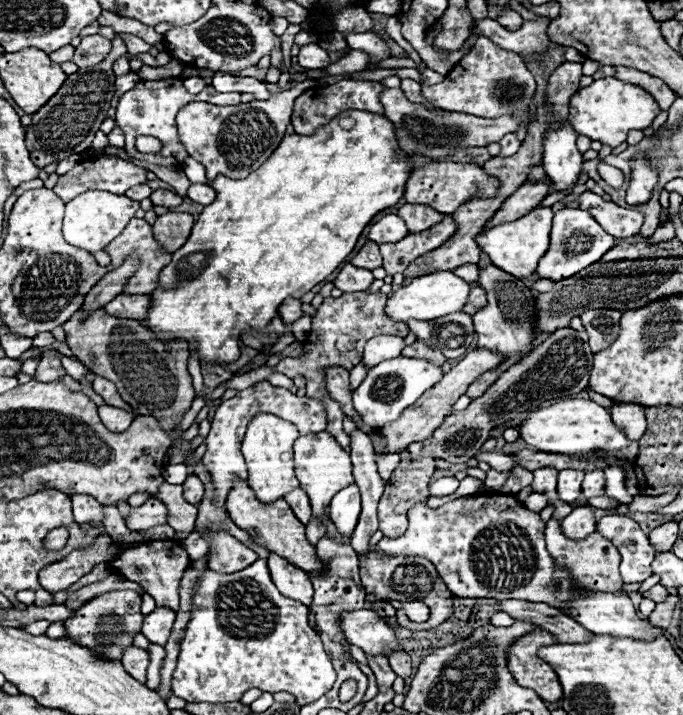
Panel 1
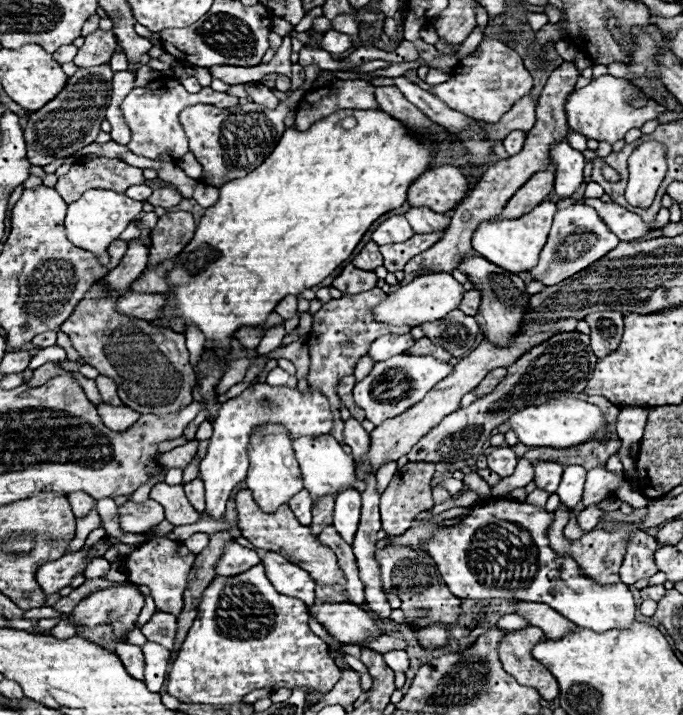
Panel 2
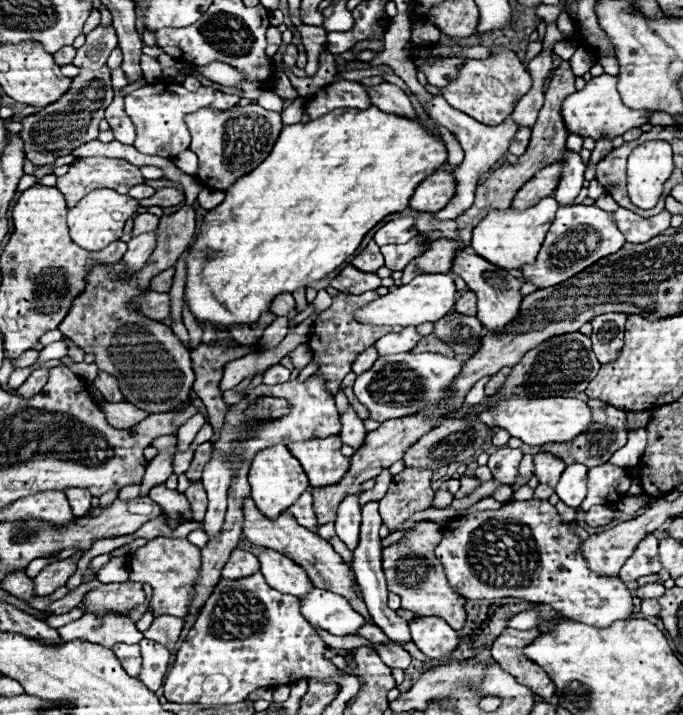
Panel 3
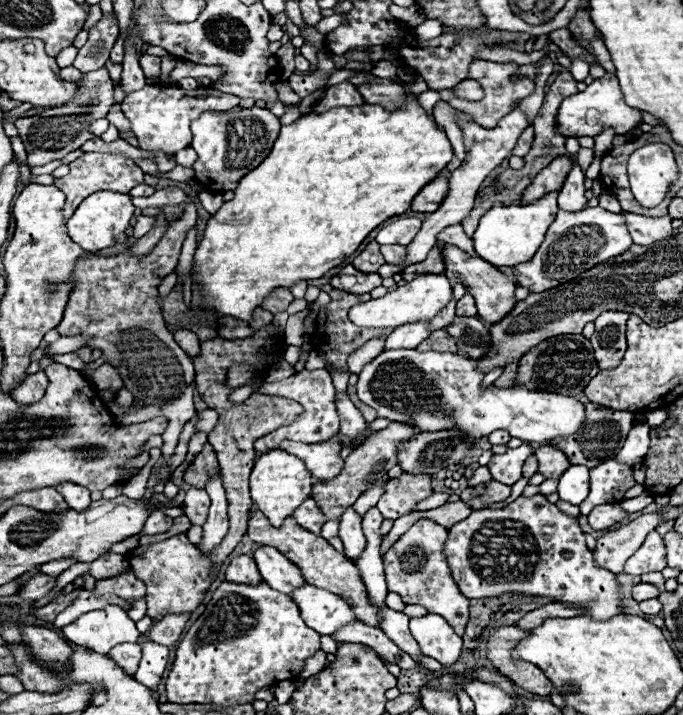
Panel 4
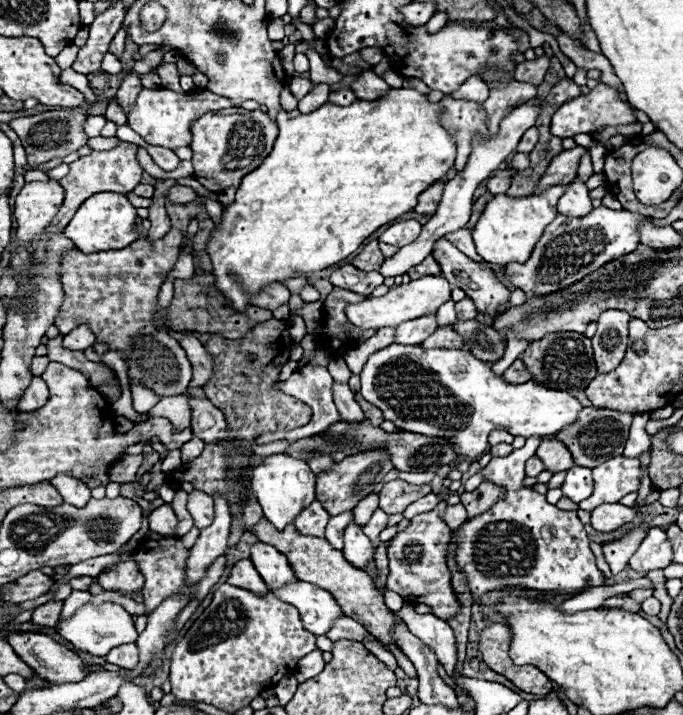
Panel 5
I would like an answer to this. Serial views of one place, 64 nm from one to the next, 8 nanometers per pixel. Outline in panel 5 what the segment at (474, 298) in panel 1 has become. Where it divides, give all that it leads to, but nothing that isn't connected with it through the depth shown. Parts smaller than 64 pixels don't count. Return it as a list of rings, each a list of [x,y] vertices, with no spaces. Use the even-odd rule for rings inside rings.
[[[468,296],[464,300],[460,300],[460,302],[456,302],[456,316],[458,316],[458,320],[476,318],[476,306]]]

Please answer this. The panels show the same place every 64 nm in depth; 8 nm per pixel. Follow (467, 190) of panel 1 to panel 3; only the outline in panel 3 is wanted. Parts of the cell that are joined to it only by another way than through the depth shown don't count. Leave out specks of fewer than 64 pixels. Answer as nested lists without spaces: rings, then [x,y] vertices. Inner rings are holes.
[[[438,170],[414,190],[410,198],[410,208],[418,212],[438,212],[450,202],[450,198],[454,196],[454,190],[456,190],[456,184],[454,184],[452,172]]]

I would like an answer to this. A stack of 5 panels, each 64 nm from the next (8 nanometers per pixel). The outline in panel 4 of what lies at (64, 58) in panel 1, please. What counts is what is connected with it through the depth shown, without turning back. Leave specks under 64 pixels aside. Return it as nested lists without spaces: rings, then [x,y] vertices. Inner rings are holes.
[[[68,46],[68,48],[64,48],[64,50],[62,50],[62,52],[56,56],[56,62],[58,62],[58,66],[60,66],[60,68],[66,68],[66,66],[70,66],[70,64],[74,62],[76,54],[78,54],[78,48],[74,48],[74,46]]]

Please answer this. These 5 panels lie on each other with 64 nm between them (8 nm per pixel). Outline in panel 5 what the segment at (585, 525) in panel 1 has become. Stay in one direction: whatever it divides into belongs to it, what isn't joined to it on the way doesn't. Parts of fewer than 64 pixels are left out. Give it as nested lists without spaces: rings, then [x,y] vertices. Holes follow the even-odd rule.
[[[620,502],[602,504],[592,512],[592,528],[598,532],[614,532],[624,524],[632,522],[636,516],[638,516],[638,510],[624,506]]]

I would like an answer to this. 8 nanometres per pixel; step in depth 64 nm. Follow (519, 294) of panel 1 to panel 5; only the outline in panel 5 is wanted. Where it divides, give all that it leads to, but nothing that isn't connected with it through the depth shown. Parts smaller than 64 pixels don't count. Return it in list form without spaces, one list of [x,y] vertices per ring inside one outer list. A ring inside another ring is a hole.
[[[444,236],[438,238],[434,242],[434,252],[432,256],[438,260],[440,268],[442,268],[442,276],[446,276],[446,280],[452,284],[452,286],[458,286],[462,288],[476,304],[476,308],[480,312],[486,312],[486,314],[496,314],[498,310],[504,308],[506,300],[510,298],[510,292],[506,290],[506,286],[496,278],[496,274],[488,268],[488,266],[480,266],[478,262],[472,262],[468,256],[464,256],[458,248],[454,248],[454,244],[450,244]]]

